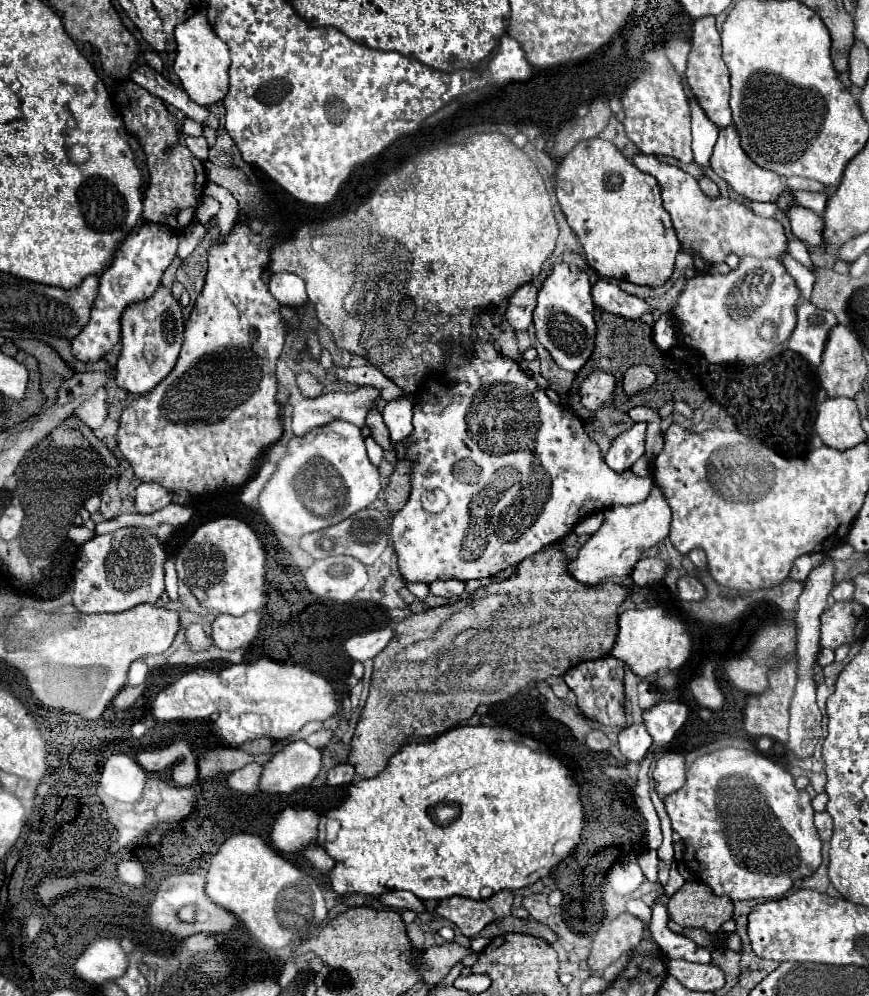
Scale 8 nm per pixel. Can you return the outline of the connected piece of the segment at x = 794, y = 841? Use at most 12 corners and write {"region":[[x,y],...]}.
{"region":[[749,750],[665,798],[683,864],[731,900],[821,866],[805,790]]}

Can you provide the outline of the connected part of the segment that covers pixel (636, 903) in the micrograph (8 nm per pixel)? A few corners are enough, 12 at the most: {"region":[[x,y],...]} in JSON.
{"region":[[629,900],[627,912],[651,920],[651,908],[643,900]]}

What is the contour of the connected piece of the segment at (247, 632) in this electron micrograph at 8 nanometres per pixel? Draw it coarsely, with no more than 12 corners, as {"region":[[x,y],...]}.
{"region":[[219,614],[211,624],[221,650],[249,646],[259,614]]}

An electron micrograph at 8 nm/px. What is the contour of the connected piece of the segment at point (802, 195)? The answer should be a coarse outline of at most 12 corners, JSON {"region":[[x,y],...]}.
{"region":[[789,192],[777,204],[787,212],[791,200],[823,214],[825,192]]}

